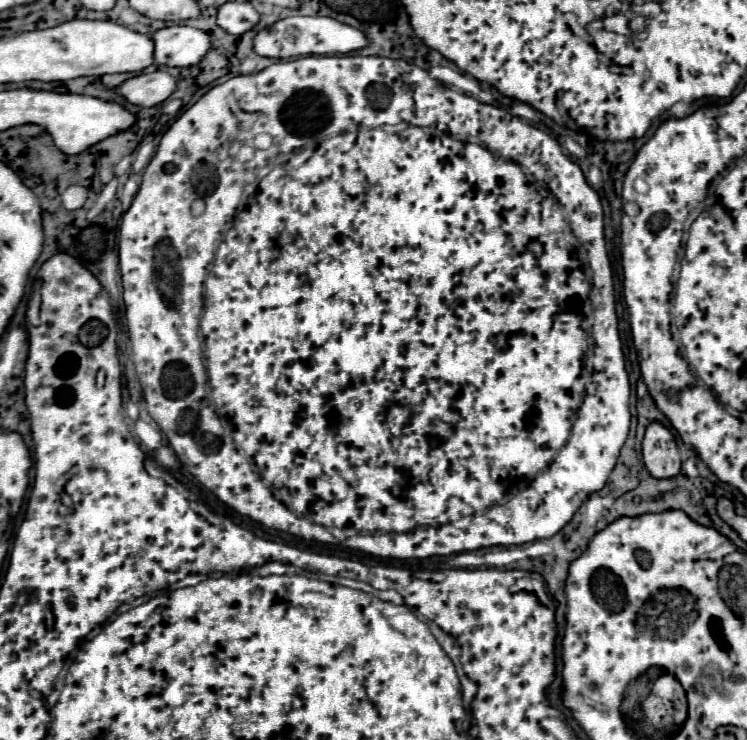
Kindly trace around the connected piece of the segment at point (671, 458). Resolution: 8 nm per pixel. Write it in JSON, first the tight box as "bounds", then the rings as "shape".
{"bounds":[641,422,680,478],"shape":[[[650,422],[641,448],[644,464],[654,478],[670,478],[680,472],[680,454],[674,434],[660,422]]]}

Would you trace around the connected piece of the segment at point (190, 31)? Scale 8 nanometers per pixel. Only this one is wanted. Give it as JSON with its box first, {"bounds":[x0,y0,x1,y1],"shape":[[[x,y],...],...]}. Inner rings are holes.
{"bounds":[152,26,208,66],"shape":[[[190,26],[160,28],[152,34],[154,62],[162,66],[192,66],[208,52],[208,34]]]}

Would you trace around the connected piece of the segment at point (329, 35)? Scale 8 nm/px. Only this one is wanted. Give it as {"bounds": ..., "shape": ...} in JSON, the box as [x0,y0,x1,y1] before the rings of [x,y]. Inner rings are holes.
{"bounds":[254,16,366,58],"shape":[[[290,16],[274,22],[254,36],[254,52],[268,58],[296,58],[308,54],[348,54],[366,46],[366,36],[348,24],[328,16]]]}

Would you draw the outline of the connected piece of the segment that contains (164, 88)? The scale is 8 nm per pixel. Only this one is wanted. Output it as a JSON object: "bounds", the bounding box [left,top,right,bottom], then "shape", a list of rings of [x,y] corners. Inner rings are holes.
{"bounds":[116,72,176,106],"shape":[[[166,72],[140,74],[124,80],[116,90],[130,104],[158,106],[176,90],[176,80],[172,80]]]}

